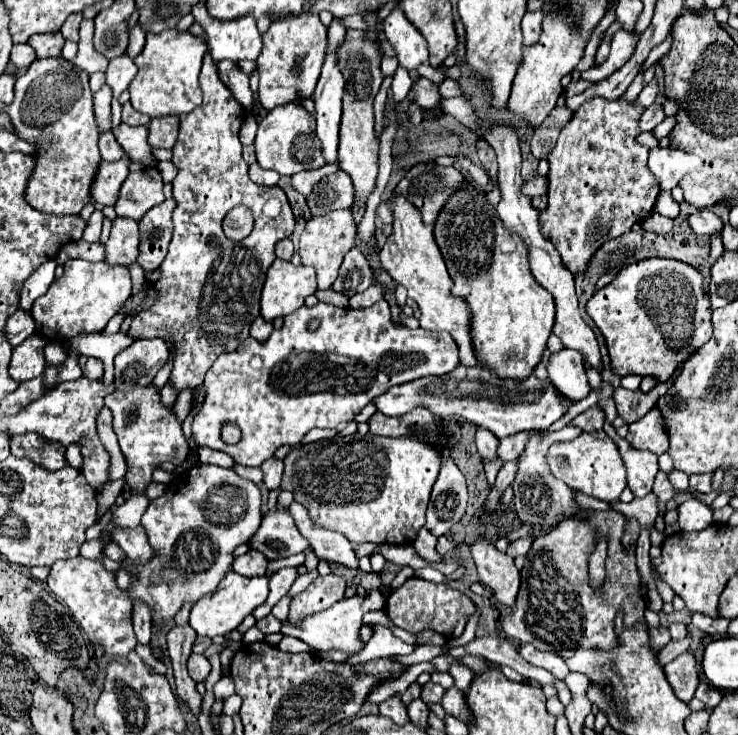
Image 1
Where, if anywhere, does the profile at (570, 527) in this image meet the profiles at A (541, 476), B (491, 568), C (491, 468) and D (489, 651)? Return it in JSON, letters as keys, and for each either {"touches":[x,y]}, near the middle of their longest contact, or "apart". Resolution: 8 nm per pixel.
{"A":{"touches":[562,518]},"B":{"touches":[517,590]},"C":"apart","D":{"touches":[509,638]}}

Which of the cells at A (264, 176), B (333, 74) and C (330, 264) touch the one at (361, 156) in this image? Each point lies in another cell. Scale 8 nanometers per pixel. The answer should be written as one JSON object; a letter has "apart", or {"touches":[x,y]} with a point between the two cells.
{"A":"apart","B":{"touches":[342,93]},"C":{"touches":[353,216]}}

